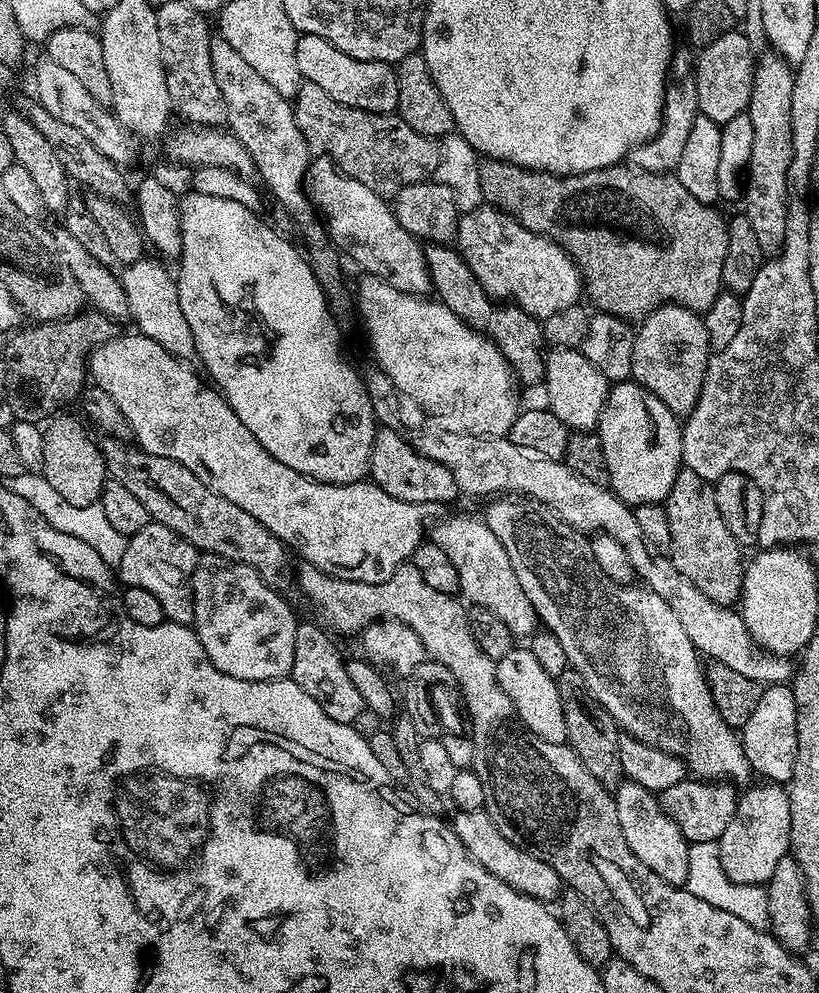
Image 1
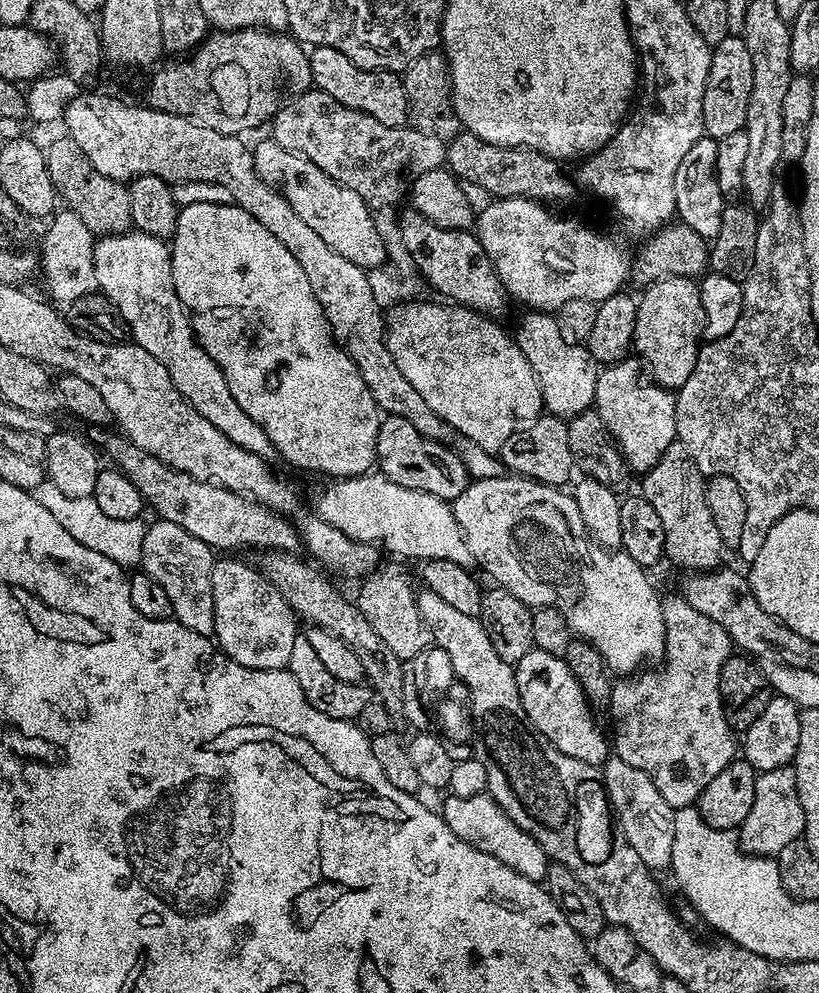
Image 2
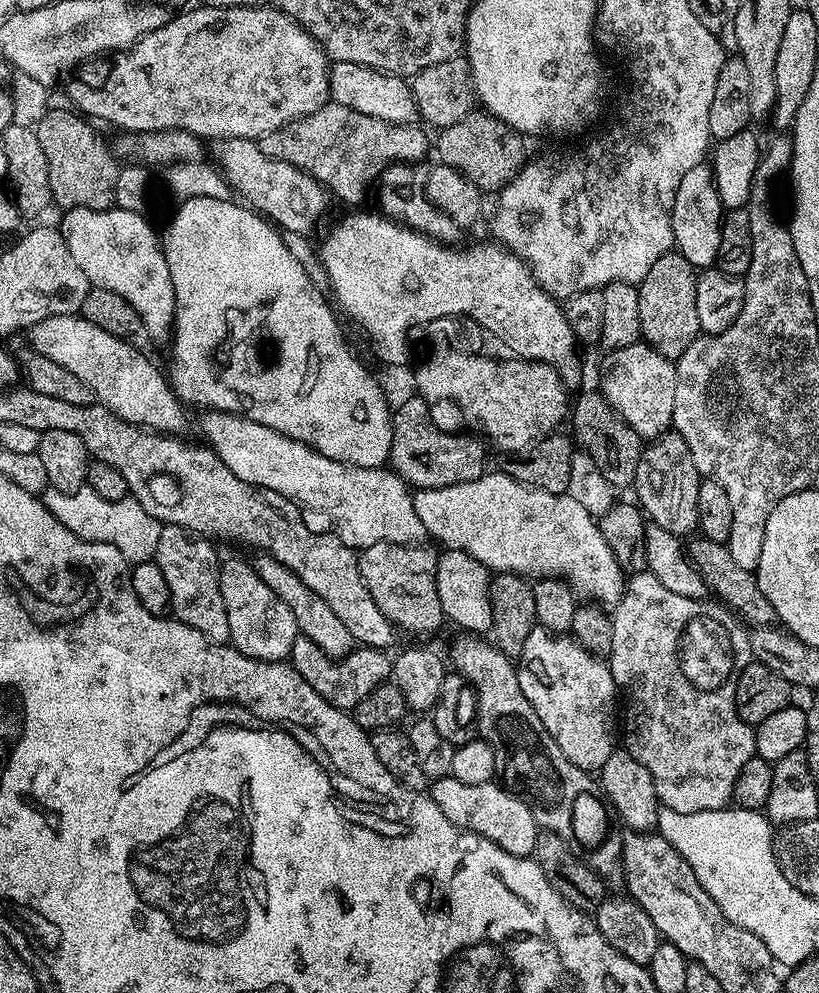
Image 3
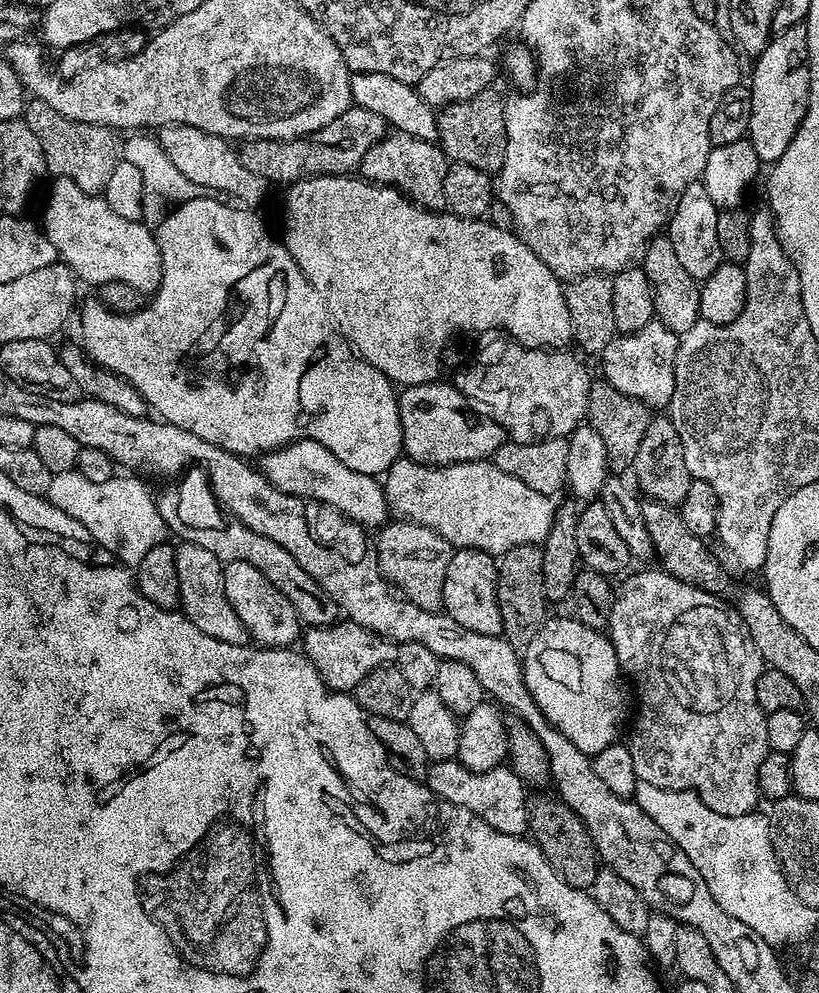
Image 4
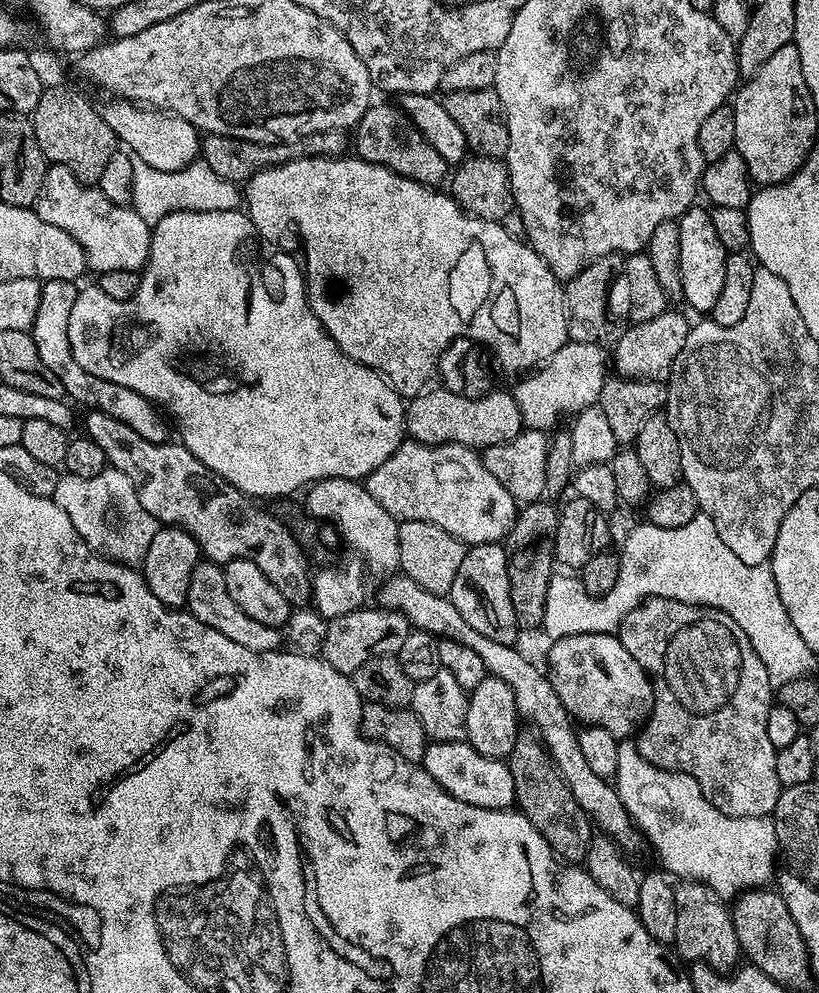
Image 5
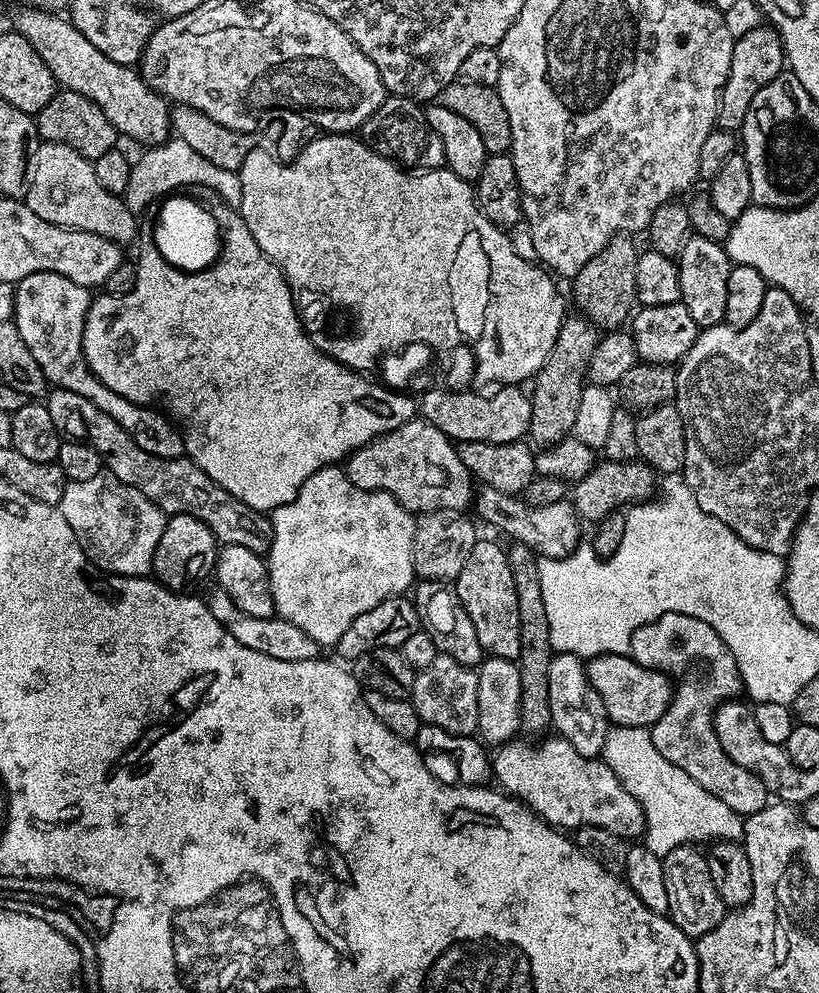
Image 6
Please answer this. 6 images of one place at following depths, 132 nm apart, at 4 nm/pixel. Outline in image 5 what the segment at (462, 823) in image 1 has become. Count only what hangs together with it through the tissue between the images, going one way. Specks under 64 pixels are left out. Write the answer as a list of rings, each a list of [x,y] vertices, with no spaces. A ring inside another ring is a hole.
[[[467,740],[458,742],[429,743],[422,761],[422,767],[458,802],[470,802],[470,806],[482,806],[490,810],[511,809],[516,802],[514,777],[510,775],[507,763],[504,760],[486,758],[474,750]]]

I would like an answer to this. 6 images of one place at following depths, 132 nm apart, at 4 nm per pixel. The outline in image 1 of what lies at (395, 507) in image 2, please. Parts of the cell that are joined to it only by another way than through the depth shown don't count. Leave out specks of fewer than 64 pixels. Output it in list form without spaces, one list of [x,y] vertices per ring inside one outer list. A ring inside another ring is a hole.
[[[445,515],[431,525],[430,540],[431,543],[442,546],[450,562],[454,562],[458,570],[460,592],[469,605],[498,614],[498,618],[502,618],[502,622],[506,622],[512,631],[513,637],[528,638],[537,631],[536,610],[518,582],[518,574],[514,574],[514,566],[510,566],[510,558],[506,558],[506,550],[502,550],[502,544],[498,542],[494,530],[490,530],[490,526],[479,515]]]

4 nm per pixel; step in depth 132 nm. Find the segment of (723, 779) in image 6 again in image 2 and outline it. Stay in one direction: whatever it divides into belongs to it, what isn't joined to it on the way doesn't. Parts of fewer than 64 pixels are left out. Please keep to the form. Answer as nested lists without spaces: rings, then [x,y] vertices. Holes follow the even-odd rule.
[[[665,595],[663,597],[662,618],[664,619],[664,658],[659,667],[657,667],[661,668],[657,672],[644,672],[648,670],[640,670],[635,674],[628,674],[623,678],[617,679],[612,685],[610,713],[612,712],[612,724],[616,727],[614,755],[622,758],[622,762],[630,762],[630,766],[635,766],[638,770],[642,770],[642,774],[646,774],[650,778],[650,782],[654,782],[654,786],[658,786],[658,794],[662,794],[662,798],[666,798],[668,805],[675,810],[678,808],[693,807],[699,801],[702,790],[710,784],[712,779],[717,774],[722,774],[722,770],[726,770],[726,766],[737,759],[738,736],[734,729],[726,722],[726,714],[722,710],[722,698],[720,697],[722,666],[729,656],[733,655],[734,645],[732,639],[726,634],[726,630],[722,630],[722,626],[718,626],[718,622],[714,622],[714,618],[710,618],[706,614],[698,614],[698,610],[694,610],[694,606],[690,606],[685,602],[683,595]]]

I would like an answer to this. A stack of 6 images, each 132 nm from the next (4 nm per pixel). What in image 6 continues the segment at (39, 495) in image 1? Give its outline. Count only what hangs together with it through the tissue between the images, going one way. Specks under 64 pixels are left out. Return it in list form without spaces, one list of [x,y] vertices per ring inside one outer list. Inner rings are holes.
[[[111,474],[95,476],[90,478],[90,482],[69,480],[64,485],[58,507],[62,518],[70,522],[70,530],[74,530],[82,550],[100,571],[113,576],[148,576],[152,572],[154,550],[158,550],[158,538],[162,538],[166,513],[154,506],[154,502],[150,502],[150,498],[142,494],[142,490],[123,484],[117,476]]]

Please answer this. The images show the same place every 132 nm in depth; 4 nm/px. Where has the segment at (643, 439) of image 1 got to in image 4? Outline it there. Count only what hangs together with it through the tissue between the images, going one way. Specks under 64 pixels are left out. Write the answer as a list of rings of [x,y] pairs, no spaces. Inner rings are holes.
[[[653,318],[646,326],[642,326],[642,330],[618,334],[610,346],[599,353],[598,360],[604,367],[603,379],[614,386],[614,390],[622,390],[622,394],[638,398],[649,409],[667,409],[674,394],[674,366],[679,345],[680,336]]]

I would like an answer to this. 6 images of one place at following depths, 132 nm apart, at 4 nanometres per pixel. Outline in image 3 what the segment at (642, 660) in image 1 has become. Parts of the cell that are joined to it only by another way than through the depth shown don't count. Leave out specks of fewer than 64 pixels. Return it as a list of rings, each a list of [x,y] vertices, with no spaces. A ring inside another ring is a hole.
[[[499,470],[489,471],[474,482],[462,482],[441,488],[422,488],[413,495],[414,510],[422,522],[425,533],[437,540],[445,549],[453,548],[478,558],[482,566],[493,573],[513,572],[533,581],[559,578],[565,581],[577,597],[604,606],[615,606],[624,596],[626,573],[620,568],[614,550],[606,546],[597,517],[588,513],[586,506],[567,494],[555,496],[537,488],[527,488]]]

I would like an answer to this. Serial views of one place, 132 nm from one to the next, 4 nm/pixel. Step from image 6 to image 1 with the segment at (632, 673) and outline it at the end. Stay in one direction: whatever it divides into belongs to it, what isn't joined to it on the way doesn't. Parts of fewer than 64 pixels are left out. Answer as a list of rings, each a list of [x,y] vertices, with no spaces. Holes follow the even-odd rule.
[[[513,646],[501,660],[497,660],[496,677],[502,690],[506,690],[506,698],[510,698],[517,718],[524,723],[527,731],[546,742],[567,744],[566,714],[562,714],[562,698],[557,677],[542,670],[538,658],[534,658],[527,646]]]

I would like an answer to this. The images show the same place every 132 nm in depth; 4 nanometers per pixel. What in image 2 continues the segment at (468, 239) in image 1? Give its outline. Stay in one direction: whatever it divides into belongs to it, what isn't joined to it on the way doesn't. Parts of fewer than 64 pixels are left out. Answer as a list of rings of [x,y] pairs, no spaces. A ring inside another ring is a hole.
[[[506,196],[493,199],[486,210],[478,213],[474,220],[474,231],[482,242],[482,250],[490,258],[498,278],[513,301],[528,304],[529,309],[554,314],[570,298],[586,298],[602,301],[621,291],[628,280],[628,272],[633,271],[634,256],[627,252],[614,237],[604,237],[602,233],[587,228],[572,216],[559,216],[551,212],[551,207],[541,201],[528,200],[525,196]]]

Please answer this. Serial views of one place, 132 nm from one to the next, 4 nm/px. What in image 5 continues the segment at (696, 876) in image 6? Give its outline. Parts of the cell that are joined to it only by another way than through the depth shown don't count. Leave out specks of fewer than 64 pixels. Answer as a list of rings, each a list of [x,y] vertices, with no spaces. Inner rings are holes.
[[[699,880],[677,883],[675,890],[678,934],[674,951],[677,957],[684,962],[708,964],[721,974],[731,973],[737,967],[736,959],[741,959],[742,953],[729,905],[714,890],[710,890],[710,886]]]

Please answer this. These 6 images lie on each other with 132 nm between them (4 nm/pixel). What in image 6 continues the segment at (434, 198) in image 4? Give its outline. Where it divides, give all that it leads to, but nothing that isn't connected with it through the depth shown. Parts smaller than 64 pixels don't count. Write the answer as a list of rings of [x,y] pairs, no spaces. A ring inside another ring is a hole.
[[[385,95],[382,106],[360,125],[359,135],[378,153],[408,170],[431,170],[445,167],[448,155],[442,146],[442,138],[434,134],[424,117],[424,108],[405,96]]]

